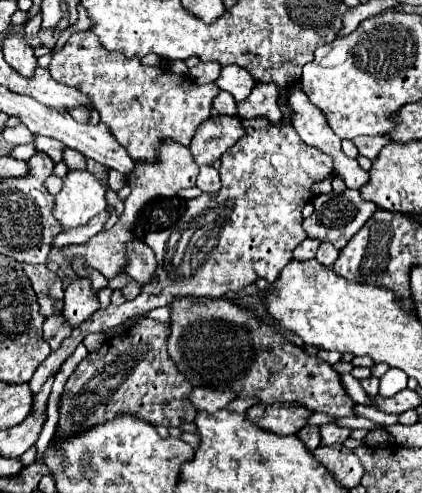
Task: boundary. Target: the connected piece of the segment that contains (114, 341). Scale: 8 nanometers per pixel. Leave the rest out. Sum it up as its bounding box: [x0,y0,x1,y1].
[54,319,196,443]

